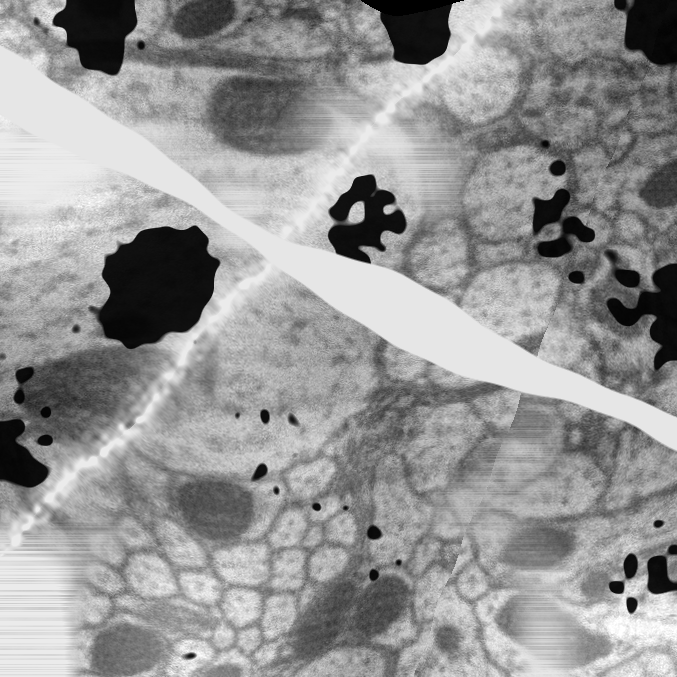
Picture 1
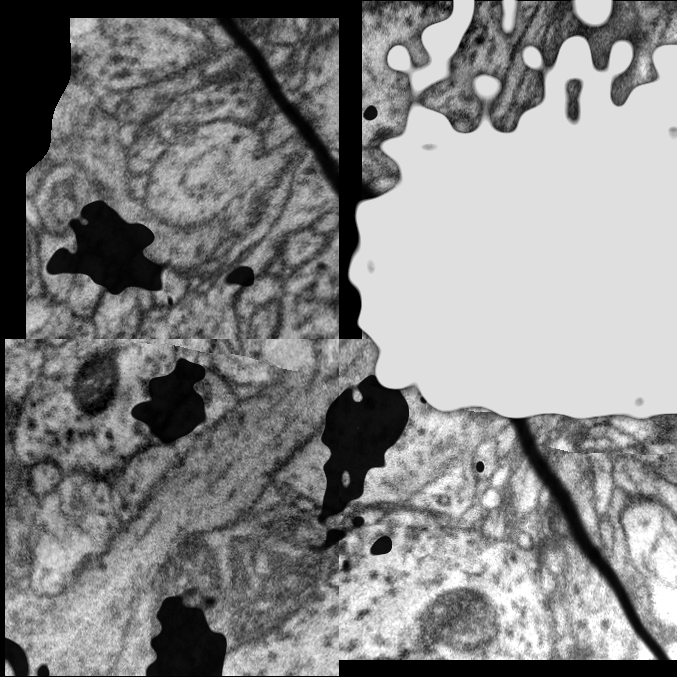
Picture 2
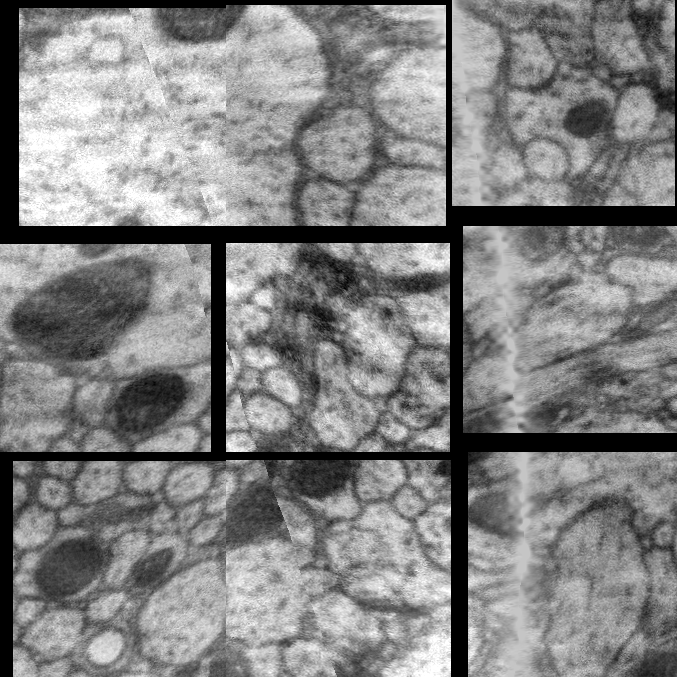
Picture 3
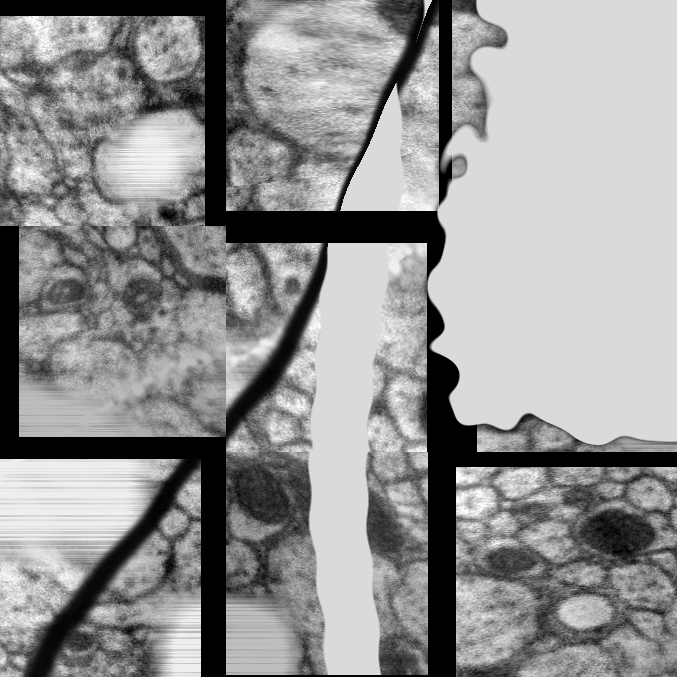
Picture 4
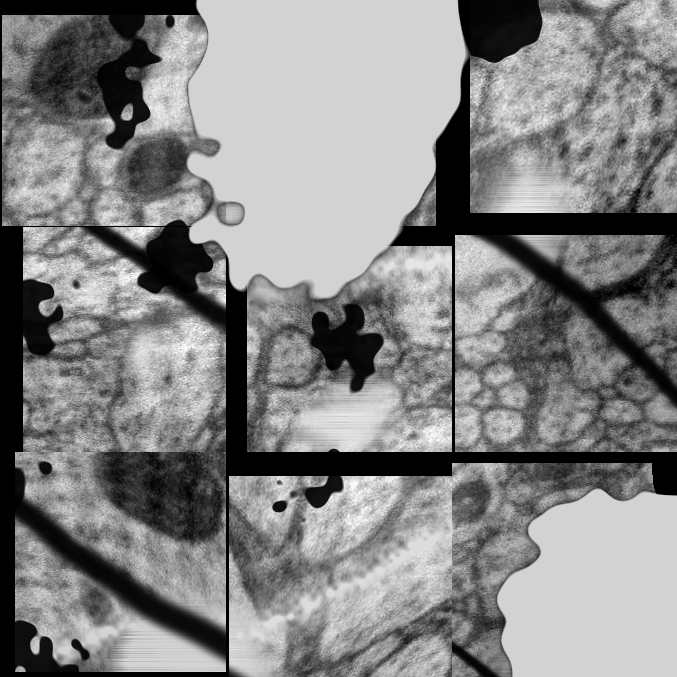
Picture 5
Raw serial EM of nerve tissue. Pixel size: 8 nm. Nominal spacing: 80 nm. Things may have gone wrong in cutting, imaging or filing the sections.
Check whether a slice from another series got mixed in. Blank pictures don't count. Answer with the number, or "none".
2

